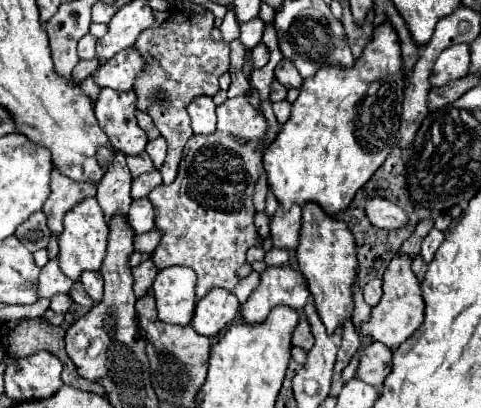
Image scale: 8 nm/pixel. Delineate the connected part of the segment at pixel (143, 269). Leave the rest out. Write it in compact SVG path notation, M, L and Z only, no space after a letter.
M148 258L148 260L142 262L140 266L136 266L136 268L132 270L132 274L134 274L134 294L136 294L136 298L140 298L140 296L146 294L148 288L154 284L154 278L156 278L156 274L158 274L158 268L154 266L152 258Z

